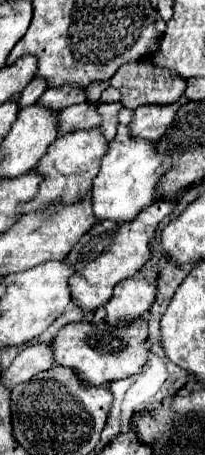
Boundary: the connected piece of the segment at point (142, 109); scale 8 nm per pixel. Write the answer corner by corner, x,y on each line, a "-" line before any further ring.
179,98
171,106
139,106
133,114
133,120
129,124
129,130
133,136
143,140
157,140
167,130
167,126
173,122
173,116
179,106
187,104
187,98

